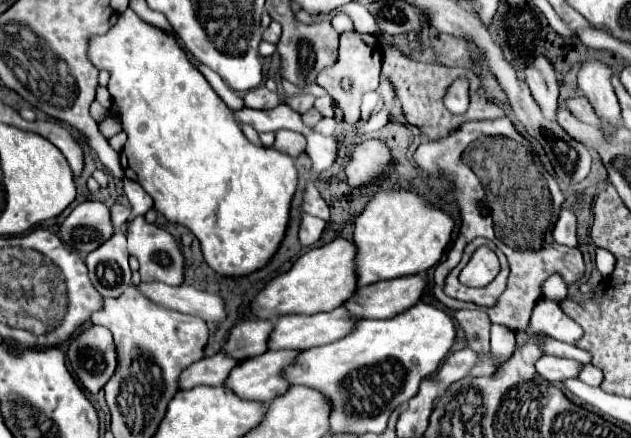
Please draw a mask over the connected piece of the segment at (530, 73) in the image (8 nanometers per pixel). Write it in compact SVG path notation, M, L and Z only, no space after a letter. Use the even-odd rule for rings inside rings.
M537 54L525 68L525 80L531 88L535 102L541 106L543 116L547 120L555 120L557 98L559 98L559 82L555 78L553 64L543 56Z

